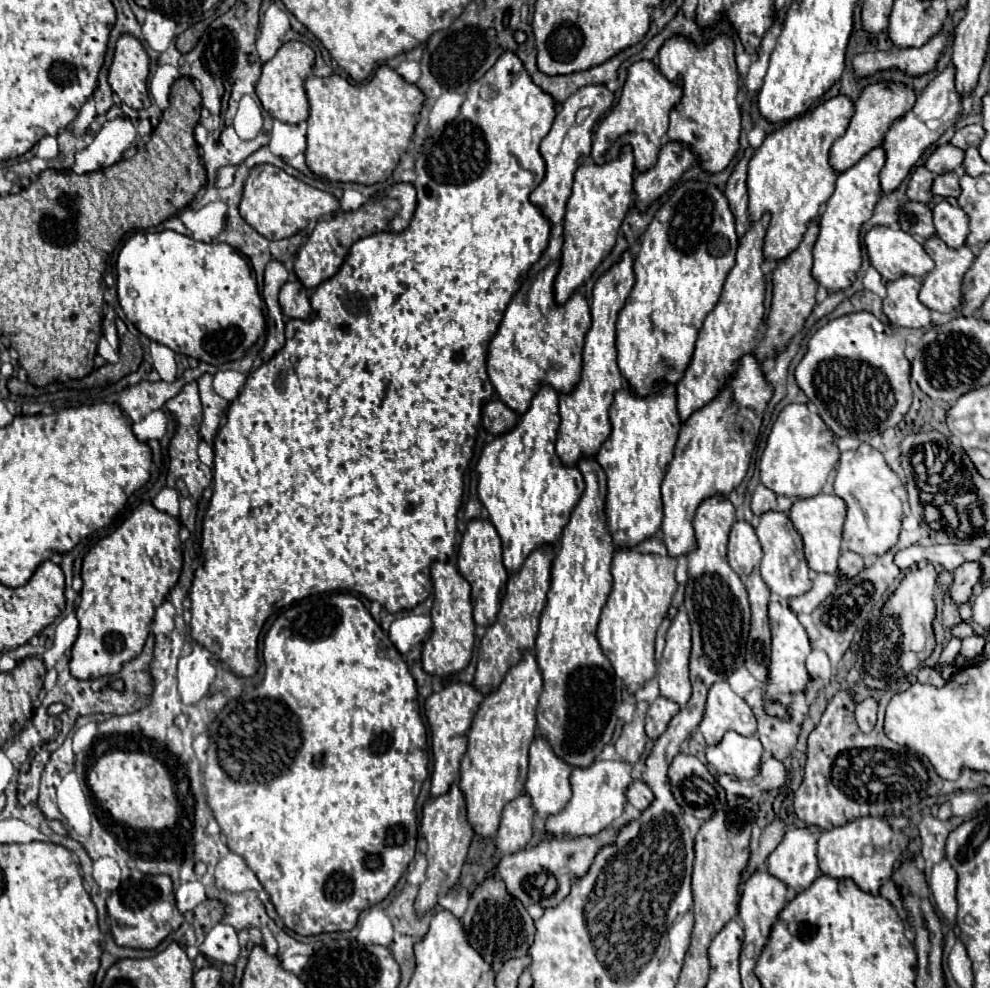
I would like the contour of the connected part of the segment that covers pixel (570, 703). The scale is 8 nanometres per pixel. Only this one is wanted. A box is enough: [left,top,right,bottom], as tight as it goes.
[535,456,623,768]

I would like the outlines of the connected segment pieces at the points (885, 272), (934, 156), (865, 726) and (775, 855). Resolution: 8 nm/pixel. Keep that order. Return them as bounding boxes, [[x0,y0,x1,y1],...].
[[865,226,935,280],[925,144,963,174],[855,698,877,732],[767,826,819,892]]

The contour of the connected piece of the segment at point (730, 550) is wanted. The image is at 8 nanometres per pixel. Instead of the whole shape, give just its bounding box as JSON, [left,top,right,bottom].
[727,520,761,576]

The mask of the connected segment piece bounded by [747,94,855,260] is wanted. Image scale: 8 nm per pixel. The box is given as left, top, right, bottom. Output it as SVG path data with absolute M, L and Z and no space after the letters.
M833 96L827 102L821 102L813 112L797 116L767 134L763 144L755 150L747 174L749 216L751 220L759 220L763 212L771 212L765 234L767 258L781 260L793 252L799 246L807 224L819 216L821 204L833 194L839 172L829 164L829 150L847 130L853 112L855 104L849 96Z

